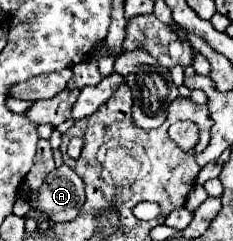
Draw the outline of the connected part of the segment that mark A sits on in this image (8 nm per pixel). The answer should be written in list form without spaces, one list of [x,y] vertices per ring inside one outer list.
[[[60,166],[44,180],[44,184],[28,194],[34,210],[44,212],[52,222],[74,220],[84,204],[84,182],[70,166]]]

